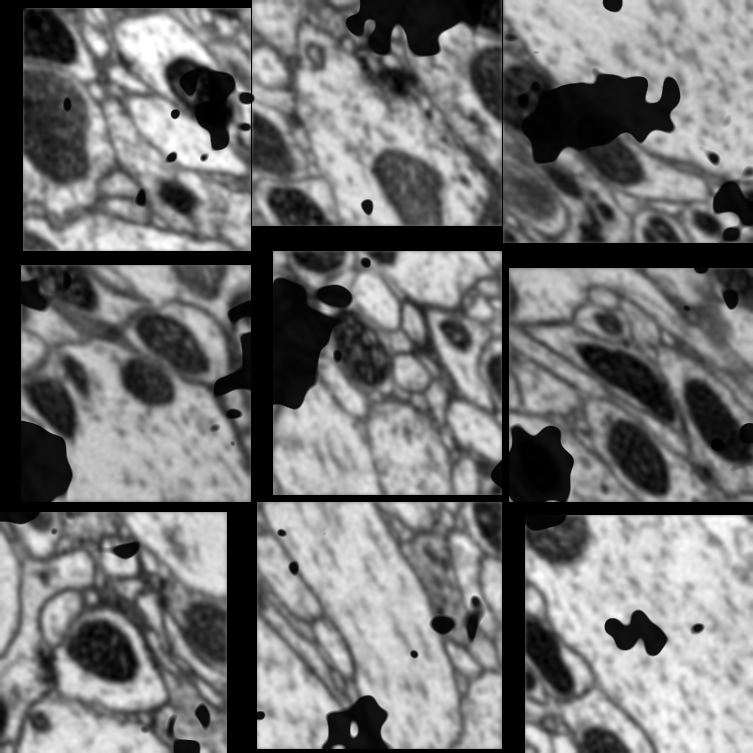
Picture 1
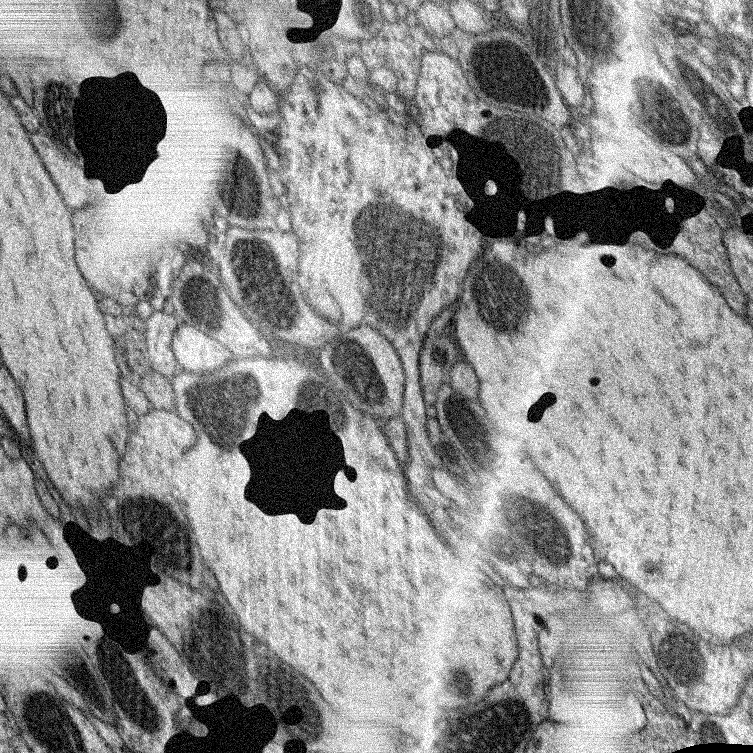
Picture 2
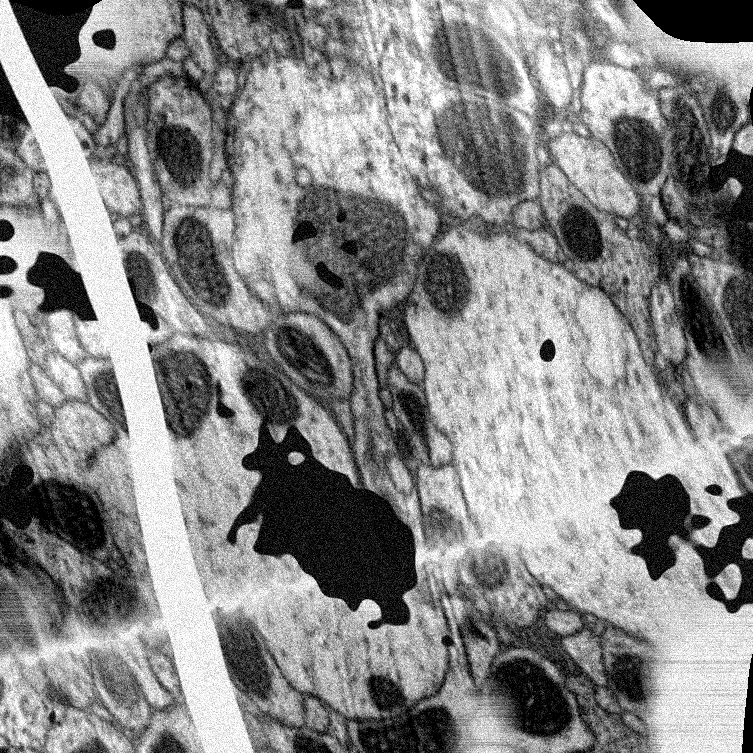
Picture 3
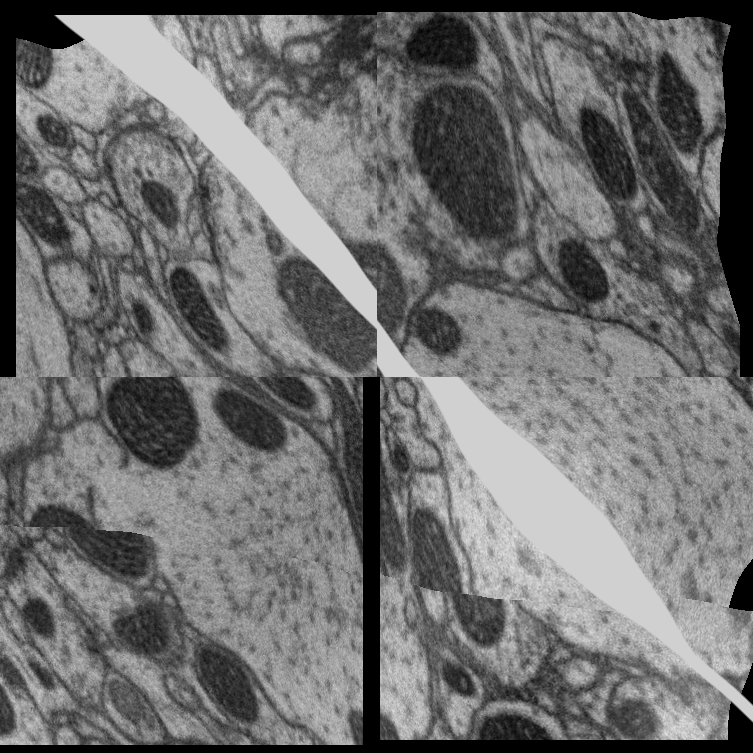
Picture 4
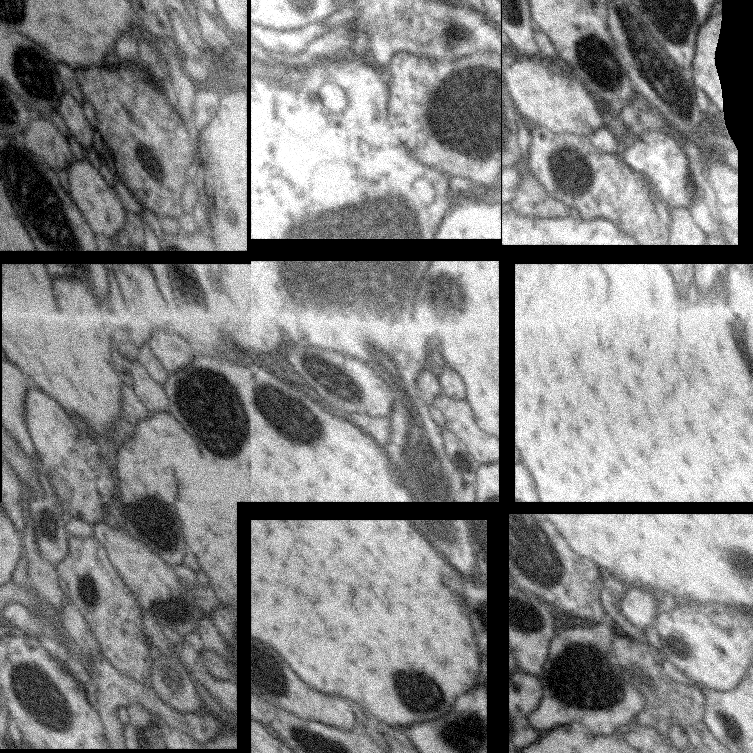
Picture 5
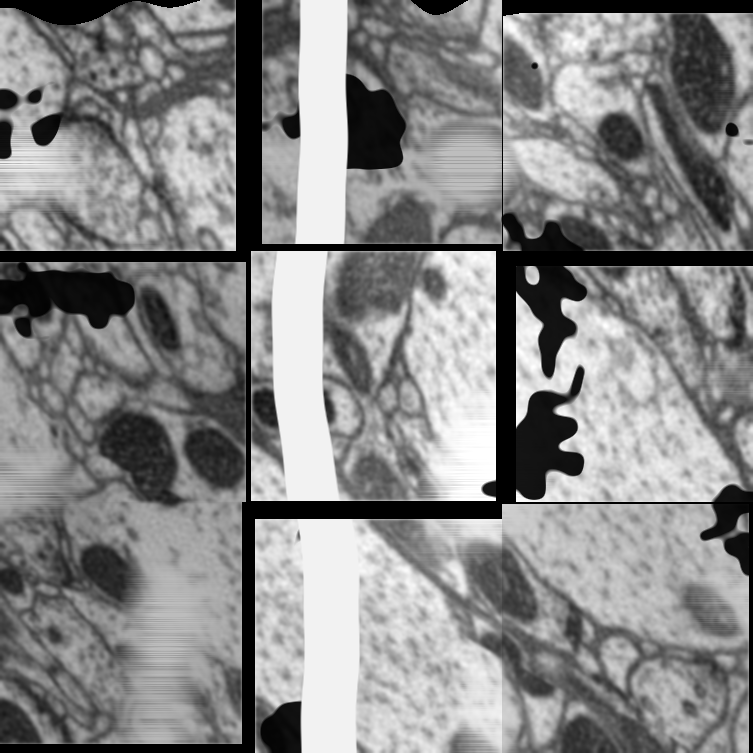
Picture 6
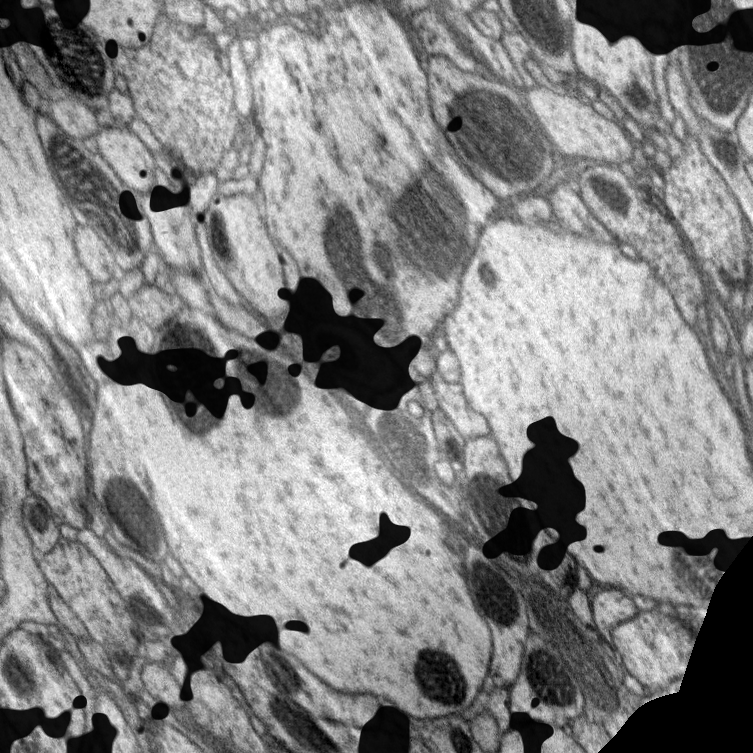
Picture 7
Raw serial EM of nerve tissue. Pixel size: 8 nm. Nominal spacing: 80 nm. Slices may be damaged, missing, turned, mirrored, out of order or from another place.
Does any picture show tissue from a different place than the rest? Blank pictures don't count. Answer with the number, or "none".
none

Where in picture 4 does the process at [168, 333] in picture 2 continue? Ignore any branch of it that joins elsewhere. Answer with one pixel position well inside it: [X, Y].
[117, 375]

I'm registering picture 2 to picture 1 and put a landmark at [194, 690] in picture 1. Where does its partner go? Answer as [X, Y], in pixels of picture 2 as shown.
[667, 716]

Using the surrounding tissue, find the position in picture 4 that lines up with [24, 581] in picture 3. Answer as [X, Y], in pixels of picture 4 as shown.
[63, 609]

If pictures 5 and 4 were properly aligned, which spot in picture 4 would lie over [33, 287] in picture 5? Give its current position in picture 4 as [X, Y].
[23, 273]

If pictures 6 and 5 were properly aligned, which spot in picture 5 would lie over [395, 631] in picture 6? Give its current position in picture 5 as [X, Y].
[345, 570]

